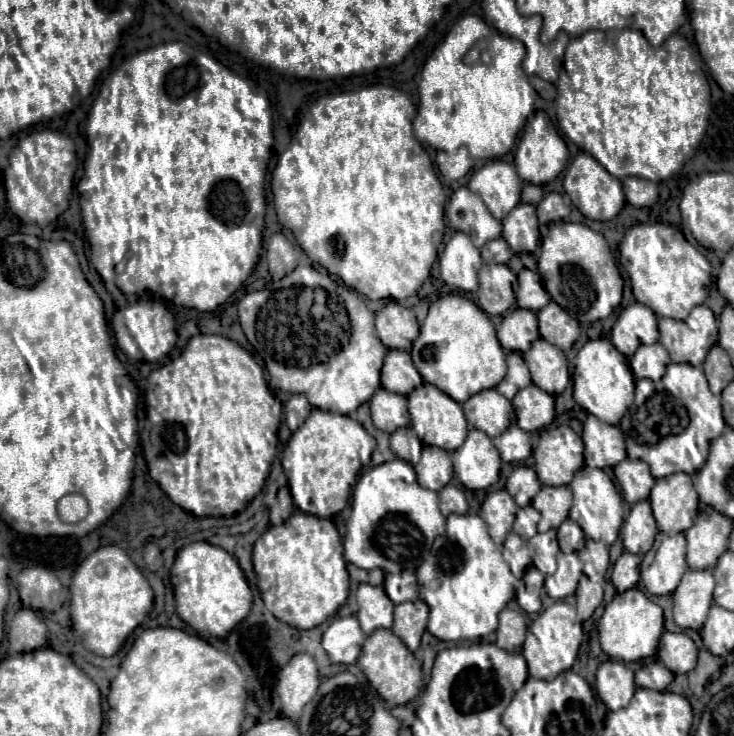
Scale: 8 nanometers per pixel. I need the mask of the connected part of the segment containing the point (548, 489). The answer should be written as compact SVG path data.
M543 486L539 494L531 502L533 508L539 510L541 520L539 520L539 532L547 532L551 528L559 528L571 508L571 492L567 486Z

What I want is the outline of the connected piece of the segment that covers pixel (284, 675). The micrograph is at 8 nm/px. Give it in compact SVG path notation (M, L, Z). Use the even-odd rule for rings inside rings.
M295 654L285 668L281 668L277 694L281 700L281 712L291 718L299 720L303 708L313 700L319 688L319 672L313 656L309 654Z

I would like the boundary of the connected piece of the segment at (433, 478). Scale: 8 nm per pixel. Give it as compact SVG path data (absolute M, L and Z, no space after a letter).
M423 446L421 460L415 464L417 480L423 488L439 492L453 476L453 466L451 466L451 456L433 446Z

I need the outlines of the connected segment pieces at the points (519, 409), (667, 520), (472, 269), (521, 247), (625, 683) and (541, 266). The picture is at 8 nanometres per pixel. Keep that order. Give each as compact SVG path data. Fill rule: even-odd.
M535 384L517 392L517 396L511 402L513 402L513 408L517 412L517 424L525 432L539 430L539 428L551 424L555 418L553 396L543 392Z
M683 472L659 478L653 486L649 502L657 528L665 534L685 532L693 524L693 516L697 514L699 506L693 482Z
M457 232L447 244L439 258L439 272L445 284L463 290L475 292L477 290L477 272L483 260L479 250L473 246L469 236Z
M519 204L509 212L503 220L503 238L511 246L515 254L519 252L535 252L539 244L539 224L535 206Z
M607 660L597 668L595 691L609 710L621 710L635 694L633 670L623 662Z
M573 222L551 224L549 234L543 238L541 244L537 272L551 298L561 308L577 316L579 322L583 320L593 322L607 318L623 298L623 278L617 270L615 258L605 238L585 224Z

